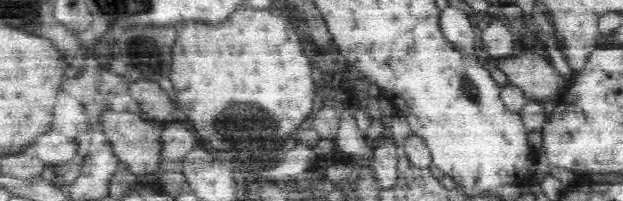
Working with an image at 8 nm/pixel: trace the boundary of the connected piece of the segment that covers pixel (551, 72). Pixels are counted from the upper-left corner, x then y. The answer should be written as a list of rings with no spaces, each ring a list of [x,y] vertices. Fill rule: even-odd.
[[[547,57],[503,58],[498,67],[508,76],[509,84],[520,87],[530,99],[560,96],[569,83]]]

